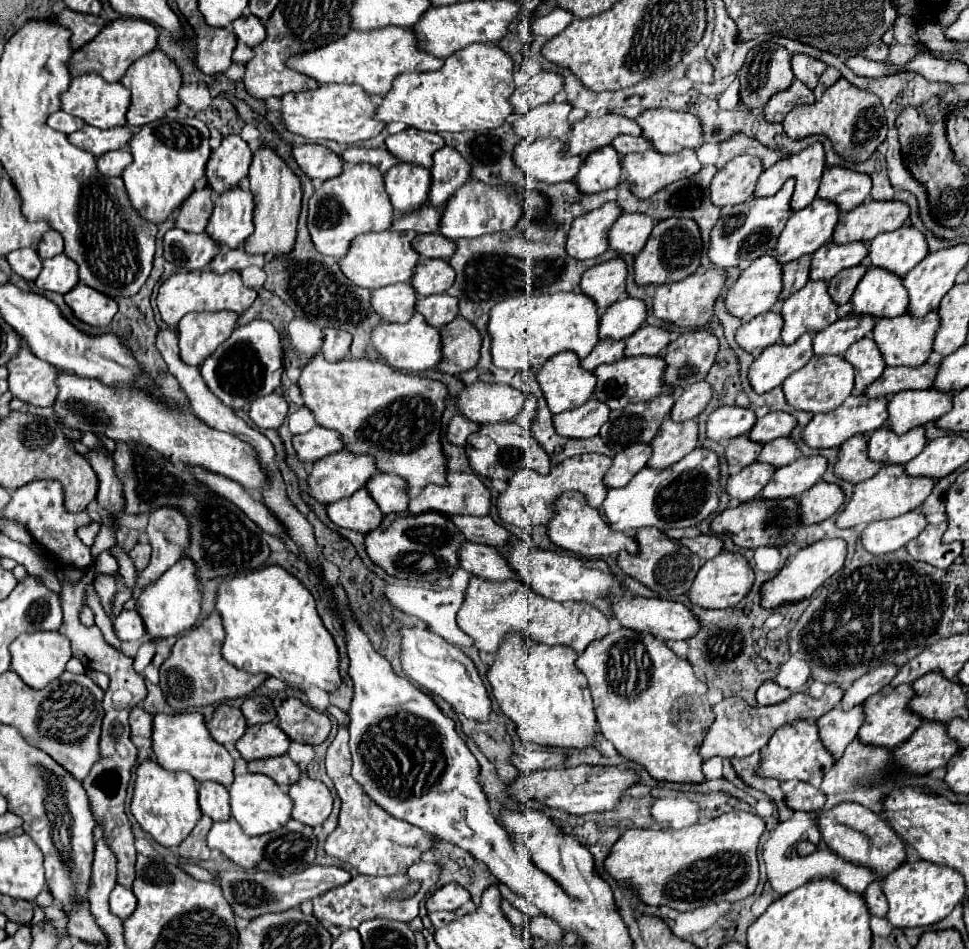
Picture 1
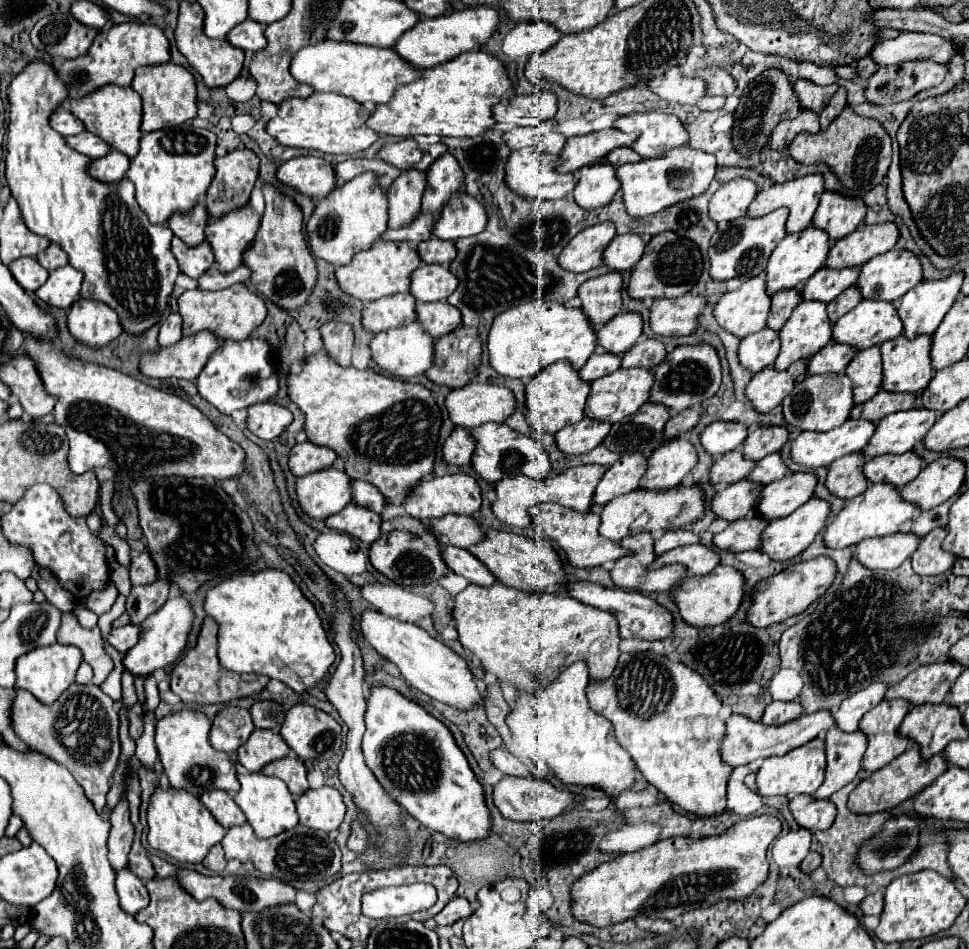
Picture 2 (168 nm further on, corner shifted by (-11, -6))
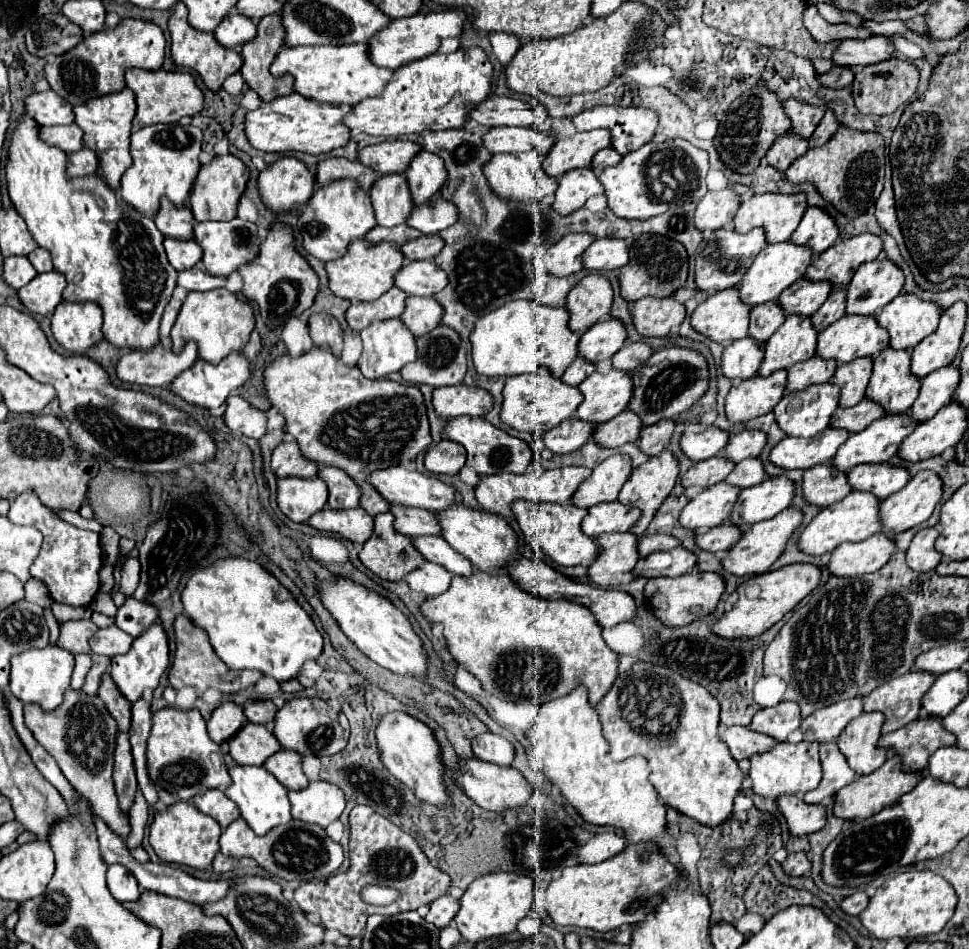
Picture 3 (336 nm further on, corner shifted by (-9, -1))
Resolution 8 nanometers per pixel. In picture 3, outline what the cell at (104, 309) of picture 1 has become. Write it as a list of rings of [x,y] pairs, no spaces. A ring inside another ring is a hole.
[[[62,301],[52,315],[52,333],[66,351],[84,353],[104,339],[102,309],[98,309],[94,301]]]

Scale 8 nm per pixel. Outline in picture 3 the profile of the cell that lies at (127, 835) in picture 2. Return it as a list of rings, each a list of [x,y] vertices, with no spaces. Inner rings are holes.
[[[118,733],[116,737],[116,751],[114,751],[114,789],[118,795],[118,805],[122,813],[128,815],[130,805],[134,803],[134,793],[138,789],[132,755],[130,755],[130,743],[128,733]]]

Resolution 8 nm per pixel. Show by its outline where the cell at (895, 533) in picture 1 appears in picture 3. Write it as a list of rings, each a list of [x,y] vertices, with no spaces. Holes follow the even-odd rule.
[[[876,533],[874,537],[868,537],[864,541],[850,541],[838,545],[832,551],[828,569],[832,575],[838,577],[872,573],[884,567],[894,551],[896,551],[896,543],[884,533]]]

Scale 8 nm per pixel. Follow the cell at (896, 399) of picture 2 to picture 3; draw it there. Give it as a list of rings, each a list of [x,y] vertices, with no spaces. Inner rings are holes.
[[[860,401],[858,405],[854,407],[848,407],[848,409],[838,409],[830,421],[830,427],[838,427],[838,429],[846,429],[850,433],[858,433],[862,429],[866,429],[874,419],[880,419],[882,415],[882,409],[878,409],[878,405],[872,405],[872,401]]]

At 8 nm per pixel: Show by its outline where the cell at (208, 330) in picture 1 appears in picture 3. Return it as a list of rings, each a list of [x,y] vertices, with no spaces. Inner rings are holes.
[[[190,341],[190,345],[186,345],[186,349],[182,349],[182,353],[174,353],[172,347],[164,347],[162,343],[156,345],[154,349],[146,349],[146,351],[132,351],[128,355],[124,355],[118,361],[118,377],[122,381],[128,383],[138,383],[138,385],[170,385],[174,381],[174,377],[178,377],[182,371],[186,371],[194,361],[198,359],[198,345],[194,345]]]

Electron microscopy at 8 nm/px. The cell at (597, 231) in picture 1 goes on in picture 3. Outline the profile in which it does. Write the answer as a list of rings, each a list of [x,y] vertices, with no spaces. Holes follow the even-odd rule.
[[[568,233],[566,237],[562,237],[544,255],[548,273],[552,273],[556,277],[566,277],[566,275],[578,273],[584,267],[582,253],[588,249],[590,243],[594,243],[594,239],[596,237],[590,233]]]

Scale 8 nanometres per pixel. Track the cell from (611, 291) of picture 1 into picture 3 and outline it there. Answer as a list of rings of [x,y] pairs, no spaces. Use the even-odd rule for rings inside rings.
[[[590,273],[580,279],[568,293],[566,309],[570,311],[570,329],[584,333],[594,323],[608,319],[612,297],[612,285],[604,275]]]

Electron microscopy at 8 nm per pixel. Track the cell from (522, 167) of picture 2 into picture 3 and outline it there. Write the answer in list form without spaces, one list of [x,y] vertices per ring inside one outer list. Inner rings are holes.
[[[526,151],[526,153],[506,153],[506,155],[494,155],[486,167],[484,175],[496,195],[502,199],[516,199],[516,201],[542,201],[546,197],[554,197],[558,189],[558,181],[544,173],[542,169],[542,155],[538,151]]]

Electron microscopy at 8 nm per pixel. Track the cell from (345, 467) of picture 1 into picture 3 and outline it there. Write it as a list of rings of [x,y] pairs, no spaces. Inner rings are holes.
[[[320,477],[278,479],[278,507],[288,519],[296,523],[306,523],[308,517],[322,511],[326,507],[326,497],[328,489]]]

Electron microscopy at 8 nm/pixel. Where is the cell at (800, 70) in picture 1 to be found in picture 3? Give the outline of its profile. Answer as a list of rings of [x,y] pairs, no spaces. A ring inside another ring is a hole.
[[[790,99],[784,103],[784,111],[792,121],[792,131],[802,137],[810,137],[826,109],[814,109],[814,105],[802,105],[802,101]]]

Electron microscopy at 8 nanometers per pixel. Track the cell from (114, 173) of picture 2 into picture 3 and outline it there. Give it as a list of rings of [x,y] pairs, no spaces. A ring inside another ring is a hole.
[[[80,149],[78,153],[68,155],[68,175],[70,177],[94,175],[94,169],[98,169],[98,155],[90,153],[90,149]]]

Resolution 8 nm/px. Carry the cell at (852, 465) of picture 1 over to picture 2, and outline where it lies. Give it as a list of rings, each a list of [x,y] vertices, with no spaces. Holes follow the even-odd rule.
[[[848,454],[846,458],[838,458],[828,466],[828,476],[824,486],[830,490],[830,494],[842,500],[862,494],[868,482],[864,482],[860,466],[864,466],[864,458],[860,458],[860,454]]]

